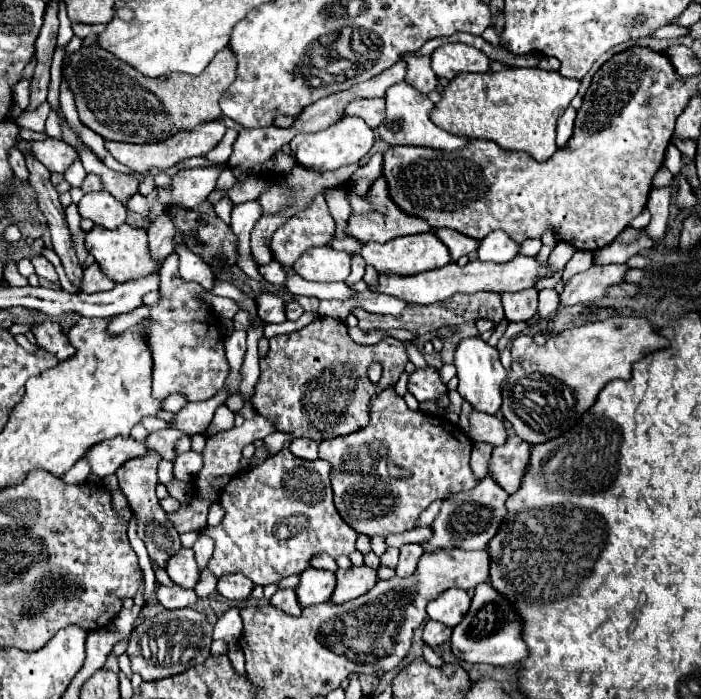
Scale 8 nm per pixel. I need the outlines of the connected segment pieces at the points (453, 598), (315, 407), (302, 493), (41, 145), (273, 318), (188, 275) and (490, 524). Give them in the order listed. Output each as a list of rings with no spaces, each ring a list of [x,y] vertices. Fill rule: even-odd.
[[[453,588],[453,590],[447,590],[447,592],[439,594],[439,598],[431,600],[427,604],[427,614],[429,614],[431,620],[437,620],[437,622],[453,628],[467,614],[469,602],[471,602],[471,598],[467,596],[465,590]]]
[[[321,316],[297,332],[273,336],[269,340],[269,344],[271,346],[269,346],[267,356],[261,358],[261,376],[253,388],[251,404],[257,414],[271,418],[271,422],[275,422],[277,432],[287,432],[293,438],[305,436],[315,442],[331,440],[331,438],[345,436],[345,434],[365,428],[369,424],[371,400],[379,392],[383,392],[387,386],[393,386],[397,382],[397,378],[401,376],[401,372],[409,360],[403,342],[399,342],[395,338],[383,338],[381,342],[377,342],[373,346],[363,346],[349,338],[347,326],[341,320],[321,318]],[[371,362],[379,362],[383,366],[383,376],[377,384],[373,384],[367,378],[367,366]]]
[[[287,448],[267,458],[259,466],[237,472],[219,496],[219,502],[225,508],[223,522],[219,526],[205,528],[205,534],[215,540],[215,552],[209,560],[211,572],[217,578],[241,572],[253,584],[267,586],[291,574],[301,574],[305,568],[309,568],[309,560],[313,554],[325,552],[333,558],[339,554],[351,554],[355,550],[357,532],[343,522],[333,504],[329,474],[331,466],[325,460],[301,460],[295,458]]]
[[[19,140],[17,148],[23,154],[31,154],[35,160],[39,160],[49,172],[65,172],[69,164],[77,158],[77,152],[63,140],[41,140],[41,142],[25,142]]]
[[[261,294],[255,298],[257,302],[257,314],[267,324],[271,322],[285,322],[285,300],[275,294]]]
[[[179,244],[175,246],[175,252],[179,254],[179,272],[181,272],[181,278],[183,280],[193,280],[193,282],[199,282],[205,290],[211,290],[213,288],[213,280],[215,280],[215,274],[213,270],[197,256],[193,254],[191,248]]]
[[[483,478],[473,490],[467,492],[457,492],[451,494],[447,500],[443,500],[439,516],[431,522],[433,536],[425,542],[421,542],[425,552],[435,552],[435,550],[451,550],[451,548],[461,548],[461,550],[485,550],[487,542],[495,536],[499,530],[507,510],[505,510],[505,500],[509,494],[493,482],[493,478]],[[461,504],[471,504],[471,506],[483,506],[483,508],[455,508]]]

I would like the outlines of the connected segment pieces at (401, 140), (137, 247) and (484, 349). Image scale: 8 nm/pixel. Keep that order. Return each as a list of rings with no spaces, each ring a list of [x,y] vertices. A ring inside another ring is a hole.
[[[405,80],[387,90],[385,106],[387,106],[387,114],[385,114],[385,120],[379,124],[377,132],[391,146],[405,144],[405,146],[429,146],[429,148],[439,148],[439,150],[457,150],[467,144],[467,138],[449,134],[447,130],[435,126],[429,120],[429,112],[433,110],[433,102],[425,94],[419,94],[419,90],[415,90]]]
[[[123,224],[115,230],[107,230],[103,226],[95,226],[91,232],[87,232],[85,246],[95,256],[99,268],[117,284],[143,278],[145,274],[159,272],[159,266],[161,266],[161,262],[155,262],[151,254],[147,254],[147,230],[145,228],[133,228],[129,224]]]
[[[479,336],[471,340],[461,340],[461,344],[455,350],[455,362],[459,386],[457,392],[477,410],[485,414],[497,414],[501,408],[501,384],[507,376],[505,368],[499,362],[499,350],[491,348],[487,342],[483,342]]]

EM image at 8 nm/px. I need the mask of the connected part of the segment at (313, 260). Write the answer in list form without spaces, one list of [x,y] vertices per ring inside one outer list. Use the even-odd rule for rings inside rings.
[[[319,246],[315,250],[307,250],[307,254],[299,256],[295,262],[295,272],[313,282],[345,282],[349,276],[351,256],[347,252],[337,252],[329,246]]]

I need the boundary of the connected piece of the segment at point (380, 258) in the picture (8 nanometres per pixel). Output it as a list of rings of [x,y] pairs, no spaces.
[[[423,232],[423,234],[415,234],[415,236],[401,236],[401,238],[387,242],[387,244],[367,242],[361,248],[361,256],[377,272],[393,272],[393,274],[401,274],[401,276],[443,268],[451,262],[451,258],[447,254],[447,246],[443,246],[443,242],[439,242],[439,238],[435,238],[435,234],[431,234],[431,232]]]

